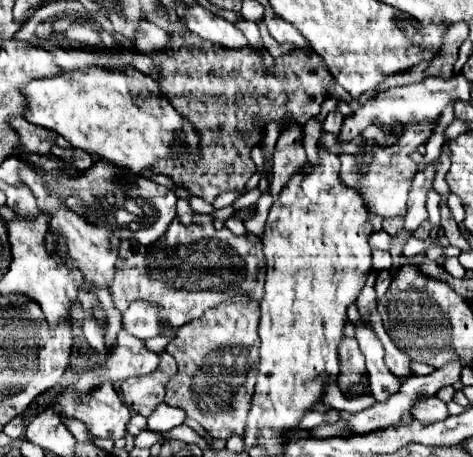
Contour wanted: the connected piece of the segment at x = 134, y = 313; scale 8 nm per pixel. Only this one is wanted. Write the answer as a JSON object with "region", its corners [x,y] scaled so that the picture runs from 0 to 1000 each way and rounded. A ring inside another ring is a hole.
{"region":[[[279,659],[275,672],[258,685],[258,707],[271,729],[296,742],[317,742],[338,733],[338,724],[351,716],[338,698],[338,667],[321,667],[313,659]]]}

